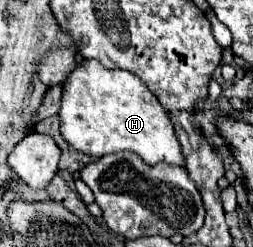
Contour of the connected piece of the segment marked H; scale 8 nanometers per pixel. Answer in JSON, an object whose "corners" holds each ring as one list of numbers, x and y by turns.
{"corners":[[83,61,63,81,63,103,59,109,61,135,69,145,85,155,103,157,131,151,145,163,185,165,185,157,167,109,147,89,147,85,125,69,107,69,99,61]]}

